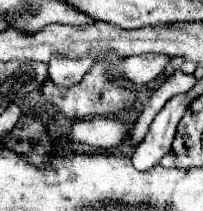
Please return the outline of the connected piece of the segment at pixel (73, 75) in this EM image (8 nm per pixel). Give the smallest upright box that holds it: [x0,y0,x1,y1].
[49,55,95,87]

